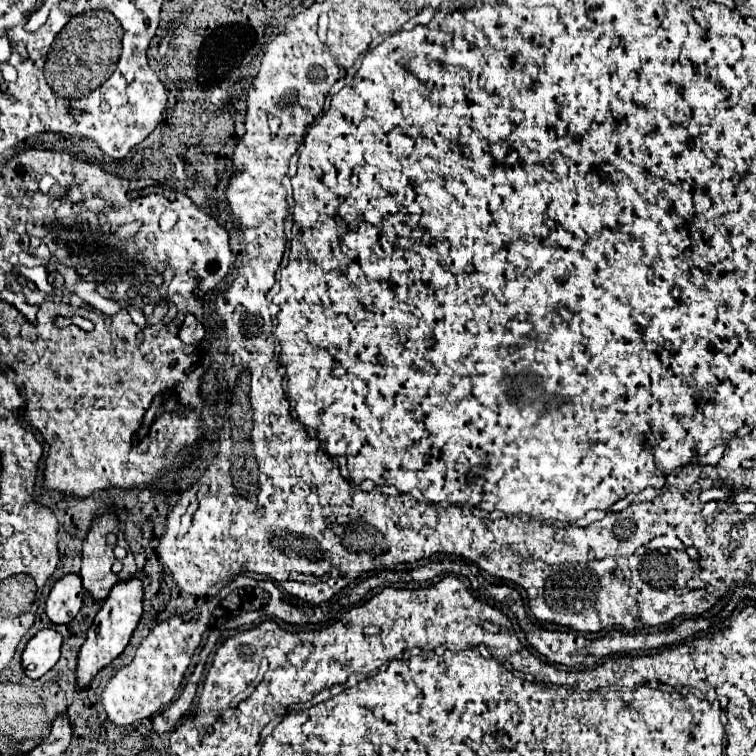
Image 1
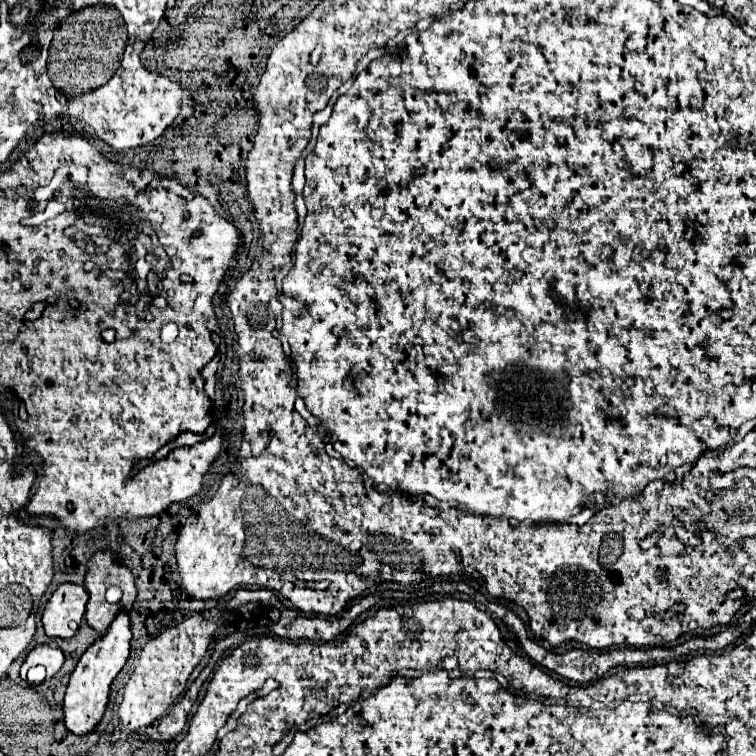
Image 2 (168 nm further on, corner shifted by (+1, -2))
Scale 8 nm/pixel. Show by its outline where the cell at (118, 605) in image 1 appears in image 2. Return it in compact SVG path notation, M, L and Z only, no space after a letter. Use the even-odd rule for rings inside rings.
M119 611L117 617L107 627L107 631L81 655L75 671L69 677L65 703L63 703L65 725L71 733L75 735L89 733L101 721L109 697L109 685L129 657L129 641L131 641L131 613Z

